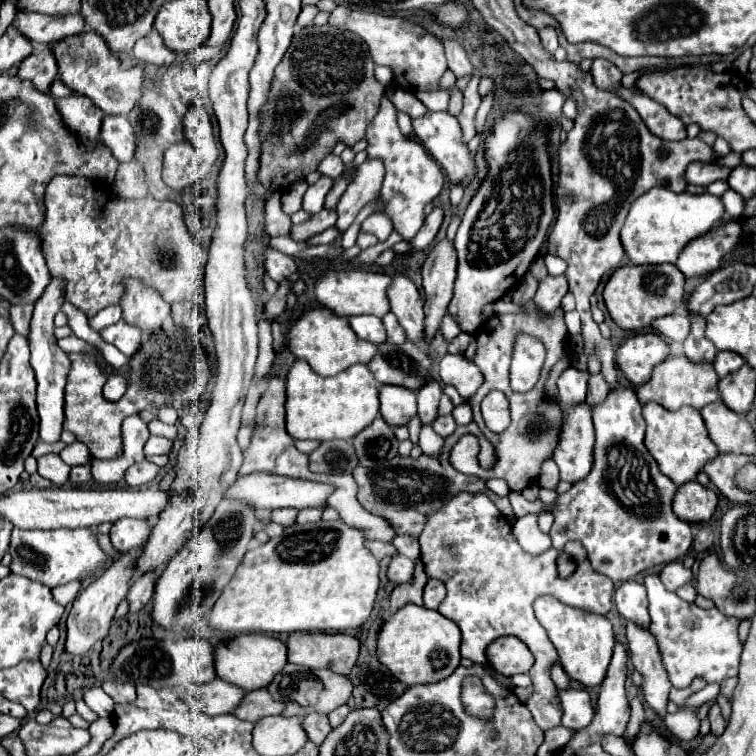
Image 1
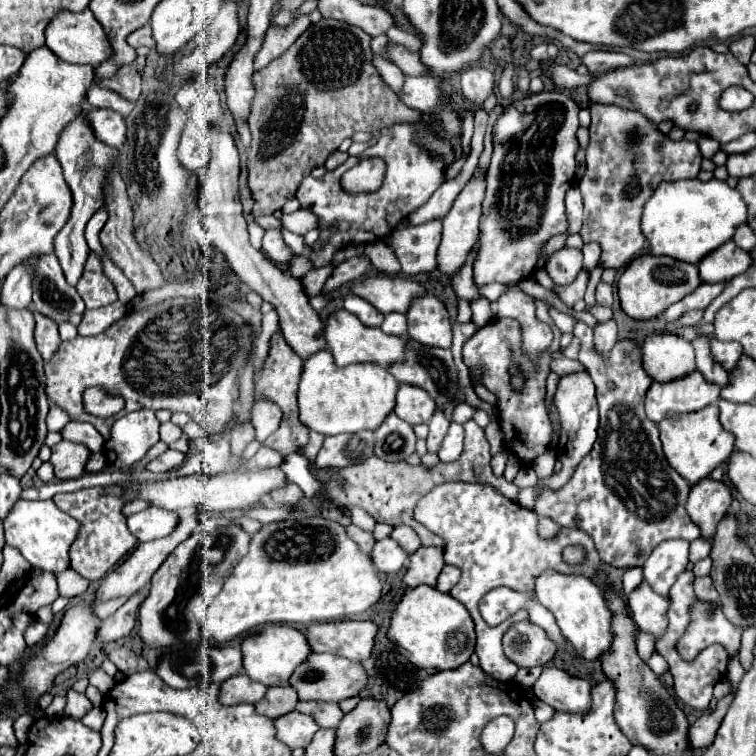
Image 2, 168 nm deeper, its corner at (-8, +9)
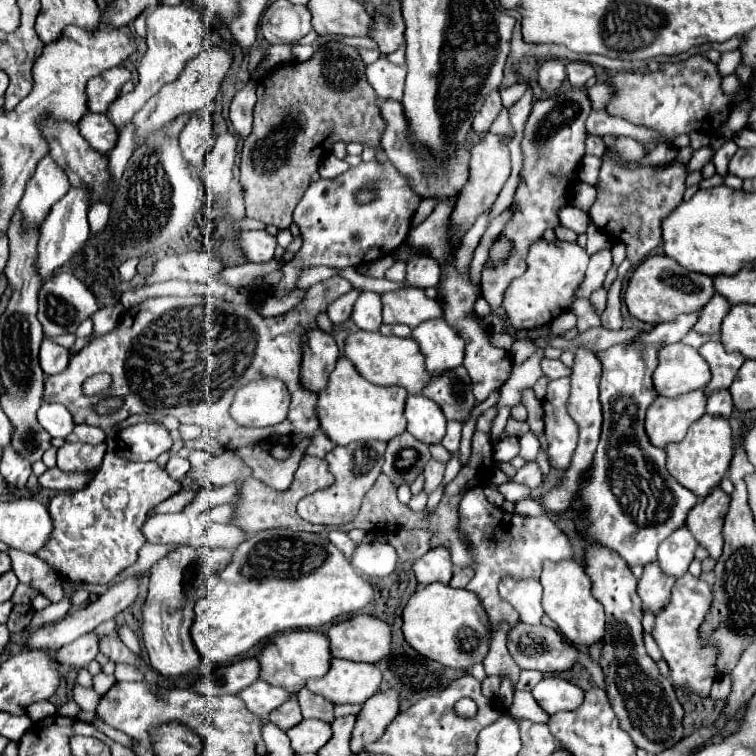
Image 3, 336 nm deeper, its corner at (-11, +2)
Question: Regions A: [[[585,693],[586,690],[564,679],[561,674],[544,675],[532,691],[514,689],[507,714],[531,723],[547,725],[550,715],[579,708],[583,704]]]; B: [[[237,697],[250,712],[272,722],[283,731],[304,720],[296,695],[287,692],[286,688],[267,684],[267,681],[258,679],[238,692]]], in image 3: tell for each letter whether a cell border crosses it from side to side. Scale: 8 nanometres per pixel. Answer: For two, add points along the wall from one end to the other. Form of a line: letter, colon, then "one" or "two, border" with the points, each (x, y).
A: two, border (531, 691), (533, 699), (550, 714)
B: two, border (291, 694), (278, 706), (266, 719)

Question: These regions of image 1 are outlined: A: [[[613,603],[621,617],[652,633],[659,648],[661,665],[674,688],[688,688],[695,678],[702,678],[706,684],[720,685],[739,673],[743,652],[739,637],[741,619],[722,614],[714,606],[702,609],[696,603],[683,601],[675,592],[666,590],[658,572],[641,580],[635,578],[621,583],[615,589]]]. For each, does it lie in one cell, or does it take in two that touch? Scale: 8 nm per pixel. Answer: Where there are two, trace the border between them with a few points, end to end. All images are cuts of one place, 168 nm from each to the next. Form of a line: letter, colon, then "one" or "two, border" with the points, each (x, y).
A: two, border (641, 579), (647, 595), (647, 609), (650, 618), (649, 629)

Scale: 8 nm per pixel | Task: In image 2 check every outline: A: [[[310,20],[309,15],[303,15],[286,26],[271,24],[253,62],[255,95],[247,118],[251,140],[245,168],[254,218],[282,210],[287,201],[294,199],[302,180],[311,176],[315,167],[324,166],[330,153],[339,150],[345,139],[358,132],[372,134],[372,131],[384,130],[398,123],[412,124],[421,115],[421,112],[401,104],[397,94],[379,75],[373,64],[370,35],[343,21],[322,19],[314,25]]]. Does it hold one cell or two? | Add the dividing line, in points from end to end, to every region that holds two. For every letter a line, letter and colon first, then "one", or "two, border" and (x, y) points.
A: two, border (311, 25), (280, 54), (255, 71)

